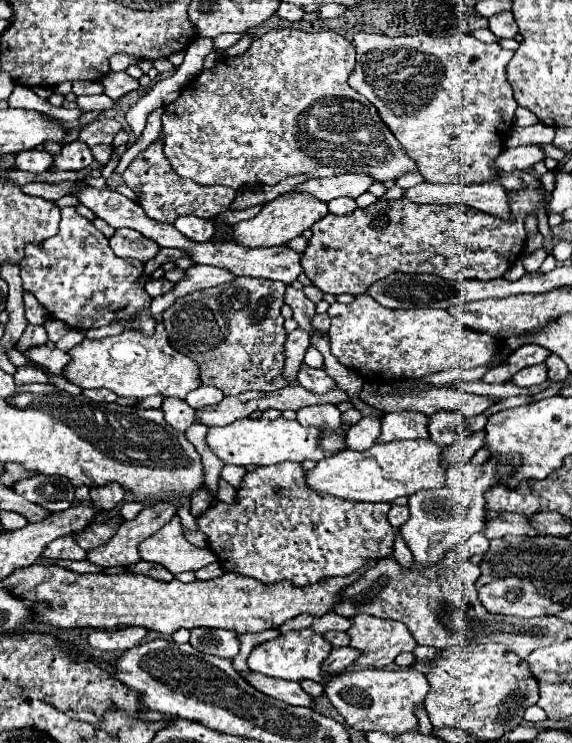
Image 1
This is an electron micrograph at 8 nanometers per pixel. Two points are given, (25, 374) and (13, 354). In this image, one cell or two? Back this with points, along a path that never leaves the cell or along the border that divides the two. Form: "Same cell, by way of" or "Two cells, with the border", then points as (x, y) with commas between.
Two cells, with the border (17, 368), (33, 366), (37, 367), (37, 369), (41, 369), (44, 373), (46, 373)

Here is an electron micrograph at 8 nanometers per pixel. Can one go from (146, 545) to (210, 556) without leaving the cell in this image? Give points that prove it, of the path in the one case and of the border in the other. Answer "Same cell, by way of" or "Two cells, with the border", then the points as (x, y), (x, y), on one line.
Same cell, by way of (171, 550)

